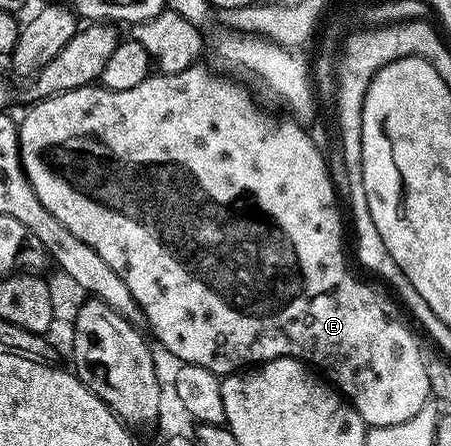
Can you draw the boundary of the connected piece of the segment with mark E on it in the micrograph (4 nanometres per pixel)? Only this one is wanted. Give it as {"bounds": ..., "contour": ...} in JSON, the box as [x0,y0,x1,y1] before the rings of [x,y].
{"bounds":[17,63,432,427],"contour":[[[195,63],[189,65],[187,69],[176,71],[175,73],[155,72],[153,75],[146,77],[144,83],[136,83],[136,87],[132,87],[128,91],[112,91],[111,89],[102,88],[101,84],[95,83],[93,85],[85,85],[79,89],[73,89],[72,91],[57,93],[55,97],[44,97],[35,100],[33,102],[34,106],[23,115],[22,121],[20,117],[17,127],[18,157],[22,160],[22,169],[26,173],[26,178],[36,195],[36,199],[72,235],[76,235],[76,239],[82,239],[84,243],[88,243],[88,247],[92,247],[92,251],[96,251],[96,255],[100,255],[100,259],[104,259],[104,263],[108,263],[108,267],[112,267],[112,271],[116,271],[116,275],[120,275],[120,279],[124,279],[124,283],[128,283],[128,291],[132,291],[136,303],[141,307],[145,324],[147,326],[150,324],[150,329],[154,332],[155,339],[175,357],[175,362],[198,364],[200,367],[207,368],[208,371],[219,375],[229,375],[245,370],[247,367],[261,365],[264,361],[280,359],[281,357],[294,357],[297,361],[305,361],[307,365],[313,367],[319,374],[324,375],[325,380],[329,381],[354,406],[355,411],[357,411],[360,419],[367,427],[392,427],[396,423],[404,423],[404,419],[412,419],[412,415],[416,415],[416,411],[420,411],[420,407],[427,405],[432,397],[428,374],[424,369],[420,355],[419,338],[414,338],[396,318],[389,317],[386,314],[385,307],[382,306],[381,299],[364,282],[357,281],[350,274],[350,269],[346,266],[346,253],[342,250],[342,217],[338,214],[338,197],[334,194],[334,185],[330,182],[330,173],[326,170],[326,161],[322,158],[321,151],[314,146],[313,139],[308,137],[305,131],[298,126],[301,124],[297,120],[269,121],[254,106],[253,99],[236,82],[229,81],[226,77],[217,77],[208,66],[202,64]]]}

